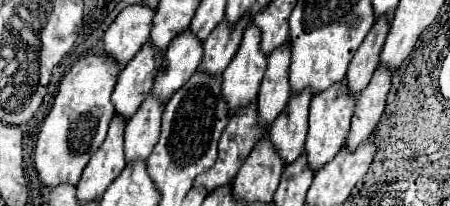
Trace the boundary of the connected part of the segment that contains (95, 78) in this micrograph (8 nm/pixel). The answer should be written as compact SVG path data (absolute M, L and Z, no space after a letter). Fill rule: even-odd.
M87 55L79 59L61 79L59 93L55 95L53 107L41 125L33 153L35 169L43 187L53 189L63 183L77 185L87 161L105 141L109 123L115 117L115 109L109 97L119 71L119 65L115 65L115 61L109 57Z

